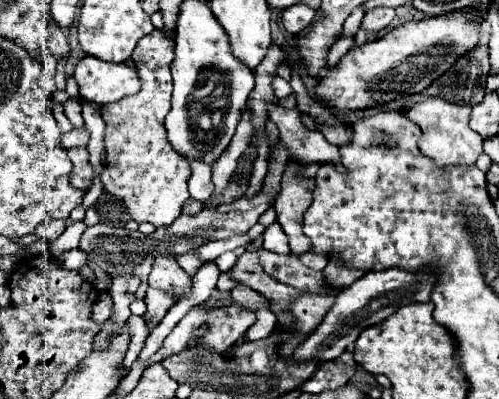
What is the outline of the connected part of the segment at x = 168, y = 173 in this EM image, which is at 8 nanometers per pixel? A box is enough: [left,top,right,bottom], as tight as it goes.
[102,28,190,228]

